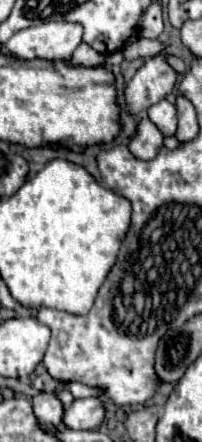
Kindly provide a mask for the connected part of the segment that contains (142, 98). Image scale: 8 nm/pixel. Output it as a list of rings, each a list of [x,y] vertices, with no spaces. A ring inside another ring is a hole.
[[[164,55],[148,59],[126,85],[126,101],[132,113],[148,109],[148,105],[164,99],[176,85],[178,73]]]

